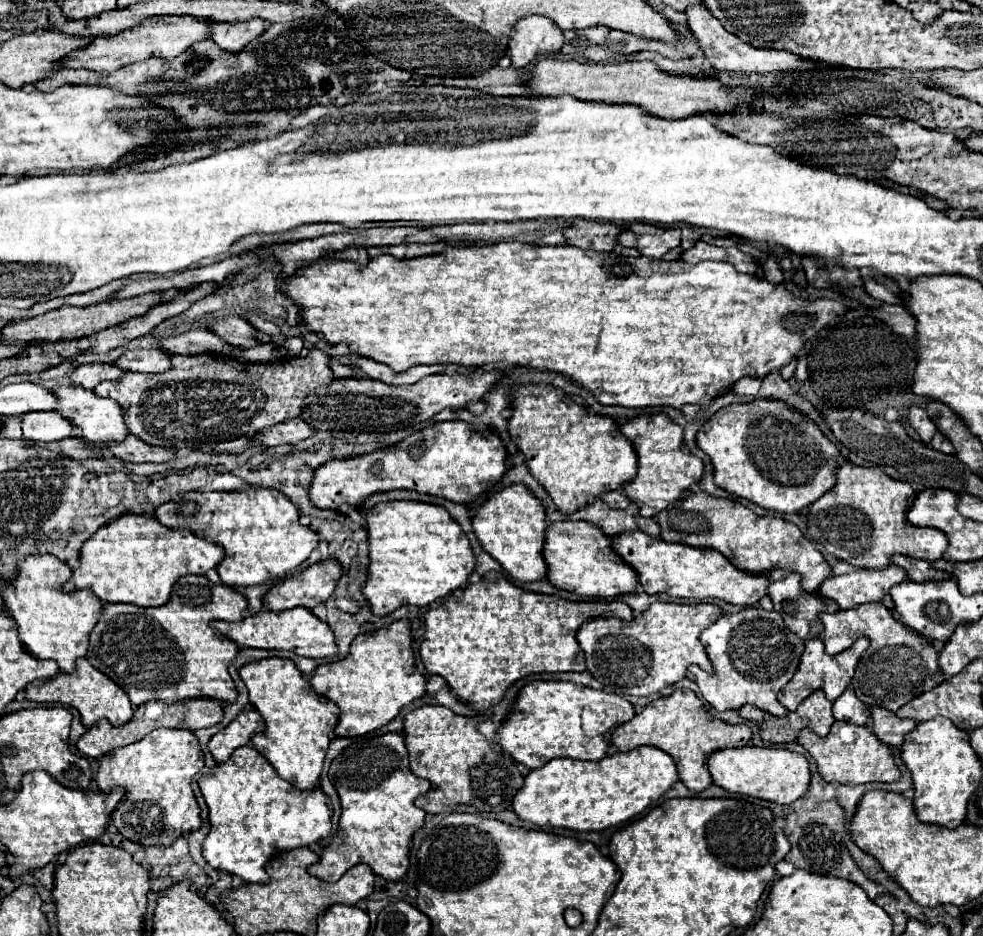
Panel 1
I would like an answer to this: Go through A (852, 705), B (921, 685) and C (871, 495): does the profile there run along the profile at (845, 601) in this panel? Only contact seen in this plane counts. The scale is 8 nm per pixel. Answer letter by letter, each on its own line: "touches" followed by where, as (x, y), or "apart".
A: apart
B: touches (860, 604)
C: touches (863, 567)

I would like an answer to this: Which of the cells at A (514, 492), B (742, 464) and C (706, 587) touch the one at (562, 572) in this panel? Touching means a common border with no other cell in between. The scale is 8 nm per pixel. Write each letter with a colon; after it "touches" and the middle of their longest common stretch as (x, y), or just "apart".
A: touches (543, 551)
B: apart
C: touches (625, 561)

